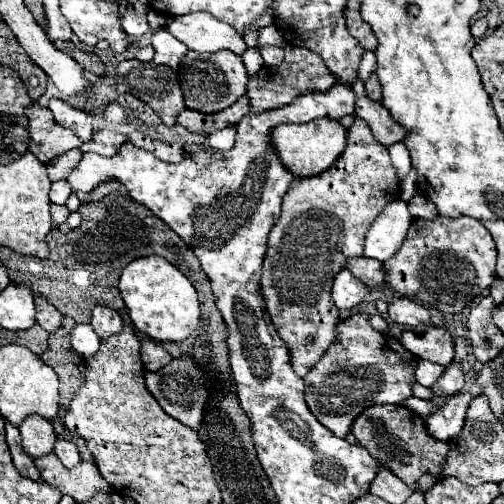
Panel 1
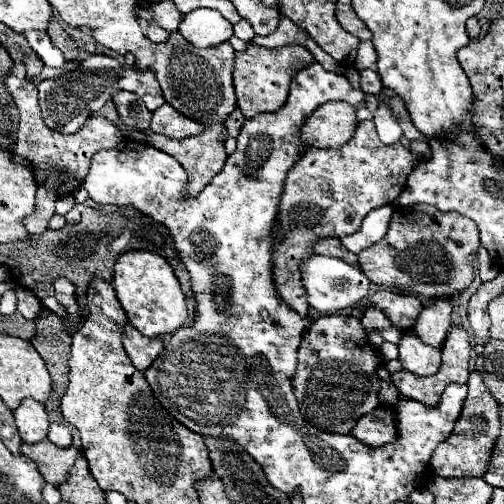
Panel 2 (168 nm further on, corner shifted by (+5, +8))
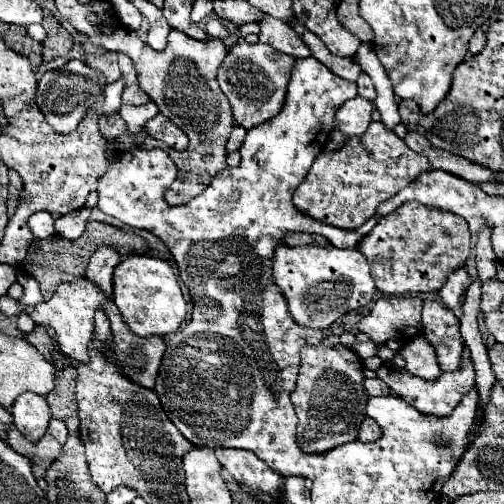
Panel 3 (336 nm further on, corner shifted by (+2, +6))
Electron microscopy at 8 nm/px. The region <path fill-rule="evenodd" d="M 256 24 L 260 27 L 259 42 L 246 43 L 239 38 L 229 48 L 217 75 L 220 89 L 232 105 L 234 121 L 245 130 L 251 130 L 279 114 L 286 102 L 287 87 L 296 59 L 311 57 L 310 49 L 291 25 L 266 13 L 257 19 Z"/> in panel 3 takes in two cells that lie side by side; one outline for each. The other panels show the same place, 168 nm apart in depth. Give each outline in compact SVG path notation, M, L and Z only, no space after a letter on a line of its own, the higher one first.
M266 13L262 14L262 18L257 19L256 24L260 27L260 43L268 44L283 54L293 56L294 59L311 57L310 49L298 33L291 28L291 25Z
M239 40L228 50L217 80L222 93L228 97L234 121L245 130L277 116L286 102L287 87L296 59L264 43L246 43Z

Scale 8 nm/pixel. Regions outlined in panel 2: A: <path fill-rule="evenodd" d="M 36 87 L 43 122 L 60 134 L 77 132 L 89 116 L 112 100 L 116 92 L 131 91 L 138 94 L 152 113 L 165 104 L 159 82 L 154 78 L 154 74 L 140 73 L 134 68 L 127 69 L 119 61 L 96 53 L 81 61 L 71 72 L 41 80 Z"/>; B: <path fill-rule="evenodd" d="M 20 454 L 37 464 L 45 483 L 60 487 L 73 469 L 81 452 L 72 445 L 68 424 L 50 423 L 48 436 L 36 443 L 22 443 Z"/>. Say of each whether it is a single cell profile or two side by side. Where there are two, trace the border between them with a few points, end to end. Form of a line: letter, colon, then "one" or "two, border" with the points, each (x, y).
A: one
B: two, border (46, 438), (50, 439), (58, 447), (71, 445)

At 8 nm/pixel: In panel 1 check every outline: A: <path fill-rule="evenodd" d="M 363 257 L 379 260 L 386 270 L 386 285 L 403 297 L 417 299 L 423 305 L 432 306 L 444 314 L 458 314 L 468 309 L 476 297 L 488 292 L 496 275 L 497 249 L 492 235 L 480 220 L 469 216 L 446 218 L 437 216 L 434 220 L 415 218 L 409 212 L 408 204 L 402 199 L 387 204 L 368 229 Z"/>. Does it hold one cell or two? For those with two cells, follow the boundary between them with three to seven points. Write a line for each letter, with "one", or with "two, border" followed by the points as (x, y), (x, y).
A: two, border (413, 219), (398, 250), (383, 263)

